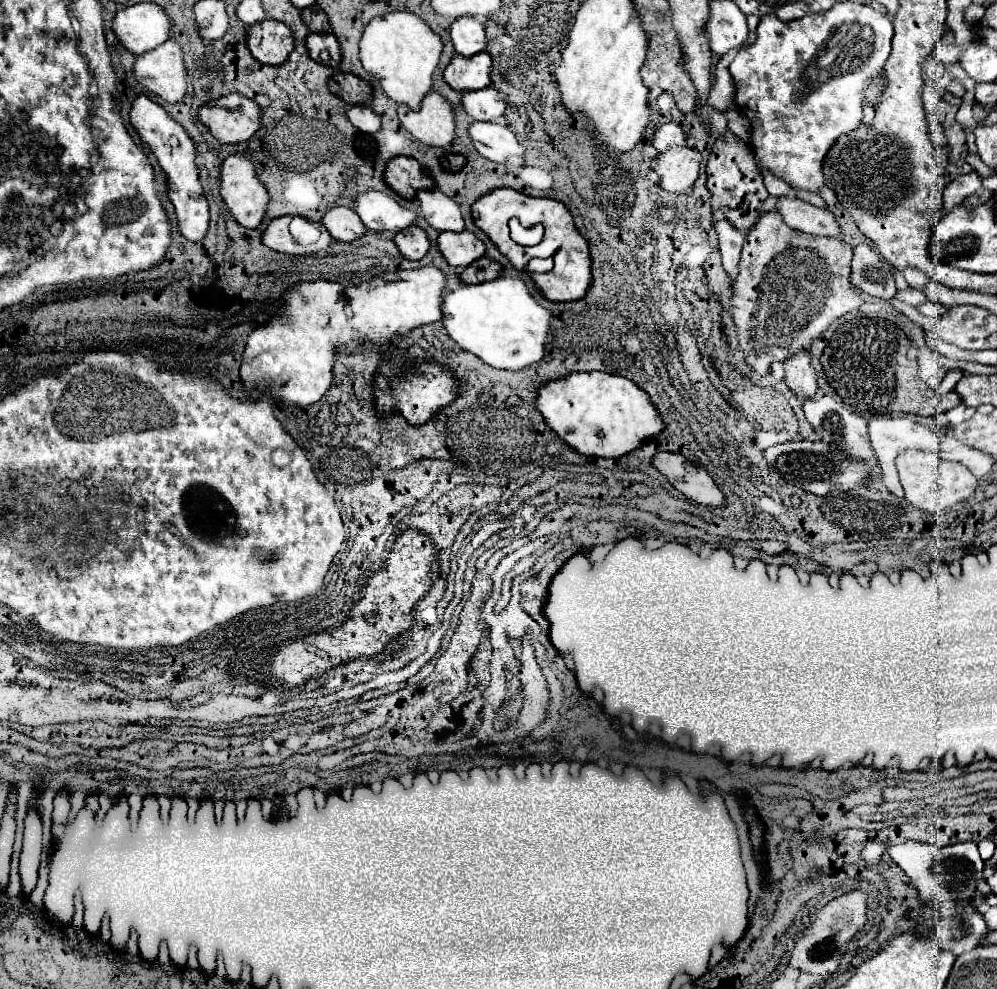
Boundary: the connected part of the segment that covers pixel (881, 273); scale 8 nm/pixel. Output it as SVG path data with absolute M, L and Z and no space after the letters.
M860 243L860 245L854 247L850 281L862 293L868 293L872 297L890 299L890 297L896 295L892 271L882 261L882 257L866 243Z

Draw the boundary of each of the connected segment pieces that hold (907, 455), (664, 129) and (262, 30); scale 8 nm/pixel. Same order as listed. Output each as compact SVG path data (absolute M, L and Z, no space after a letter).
M904 451L896 459L896 467L900 473L900 483L904 487L904 497L914 507L930 513L940 513L960 501L966 501L970 495L974 495L976 487L980 485L980 481L962 463L944 461L930 451Z
M670 121L670 123L662 125L662 127L656 131L652 143L654 143L654 147L656 147L658 151L666 151L666 149L670 149L670 147L674 147L674 145L686 145L686 133L682 131L680 123Z
M266 19L248 29L248 49L260 63L282 65L294 51L294 35L282 21Z

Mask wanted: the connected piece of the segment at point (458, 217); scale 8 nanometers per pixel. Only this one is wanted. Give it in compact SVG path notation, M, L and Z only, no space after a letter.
M420 191L418 195L420 209L426 217L426 221L438 229L438 231L462 231L464 229L464 219L460 205L452 199L446 197L442 191Z

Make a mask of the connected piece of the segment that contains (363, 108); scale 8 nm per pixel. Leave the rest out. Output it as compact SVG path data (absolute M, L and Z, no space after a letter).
M354 105L354 107L350 107L350 111L346 115L348 115L350 123L354 127L358 127L362 133L372 135L372 133L380 131L380 127L382 127L380 115L374 109L370 109L368 105Z

